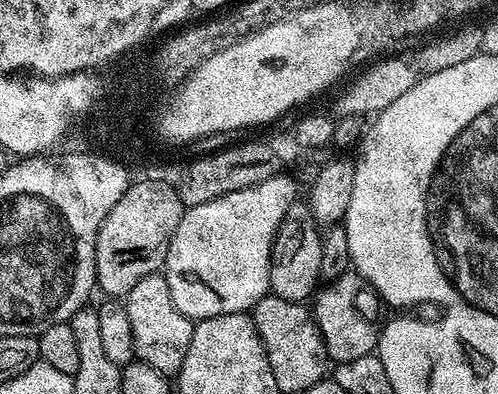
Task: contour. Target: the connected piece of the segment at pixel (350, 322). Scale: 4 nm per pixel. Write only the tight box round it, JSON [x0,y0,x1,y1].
[315,273,382,364]

